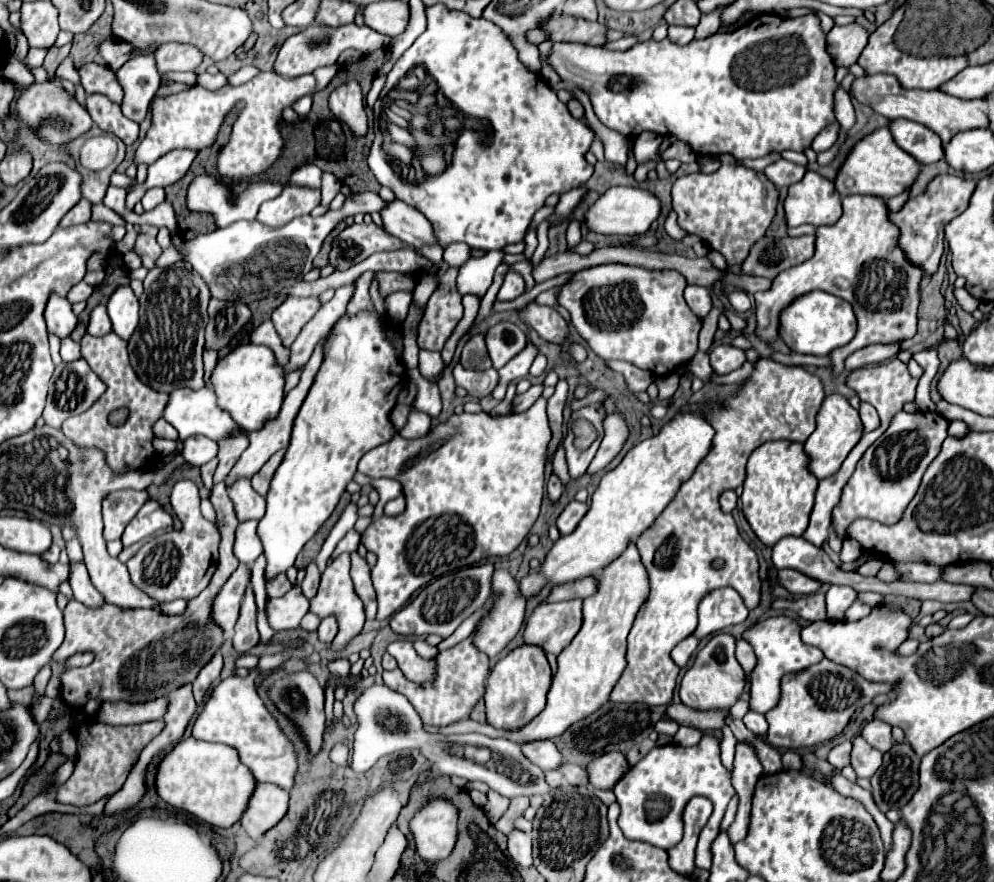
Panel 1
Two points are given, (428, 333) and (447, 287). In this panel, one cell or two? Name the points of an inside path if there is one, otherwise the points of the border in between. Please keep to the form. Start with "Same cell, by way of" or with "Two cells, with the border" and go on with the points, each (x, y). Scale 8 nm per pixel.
Same cell, by way of (432, 309)

